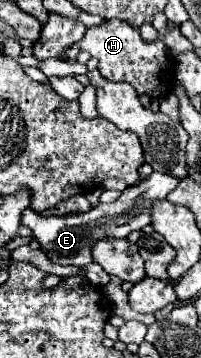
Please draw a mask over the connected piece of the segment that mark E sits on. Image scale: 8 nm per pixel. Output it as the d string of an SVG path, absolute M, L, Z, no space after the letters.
M153 173L139 185L127 187L115 203L101 203L87 213L63 215L63 217L41 217L37 211L27 209L21 217L21 225L33 231L33 237L41 243L45 255L59 265L85 267L93 261L91 247L105 237L127 237L131 231L139 231L151 223L151 205L155 199L165 199L169 191L177 187L177 179L167 173Z

